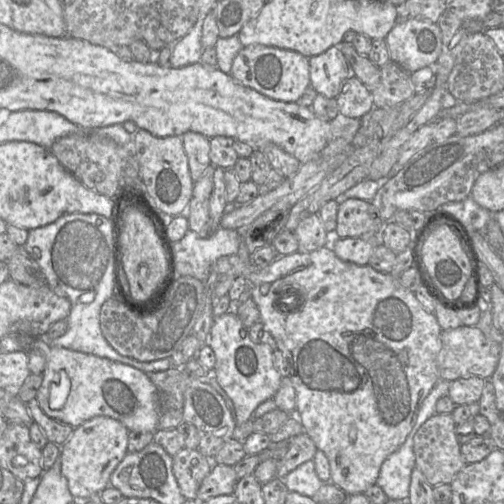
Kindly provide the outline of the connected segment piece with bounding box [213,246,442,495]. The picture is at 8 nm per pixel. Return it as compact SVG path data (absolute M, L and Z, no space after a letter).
M325 246L313 252L295 252L290 255L277 256L268 266L257 266L250 259L241 259L237 254L218 258L213 265L218 274L244 277L250 284L251 298L260 312L260 321L272 334L287 359L291 372L289 379L296 393L296 416L305 432L315 443L317 450L321 450L327 457L330 465L330 482L347 495L364 494L372 485L377 484L377 478L384 460L395 452L406 441L412 430L424 399L440 380L437 358L442 348L440 327L434 313L428 312L418 301L415 293L406 288L398 277L389 273L381 273L370 265L357 265L341 260L334 251Z

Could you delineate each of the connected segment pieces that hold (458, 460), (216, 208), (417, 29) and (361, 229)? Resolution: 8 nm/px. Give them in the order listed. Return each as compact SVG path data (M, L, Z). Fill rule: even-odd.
M435 413L422 424L414 436L415 467L423 473L432 487L451 484L457 473L467 464L461 454L461 444L456 439L455 428L452 414Z
M210 164L194 182L192 196L184 215L189 229L201 238L211 237L220 227L226 201L225 169Z
M419 18L397 22L385 41L390 60L408 73L434 67L442 49L438 24Z
M349 198L339 205L336 231L340 238L378 237L384 224L371 201Z

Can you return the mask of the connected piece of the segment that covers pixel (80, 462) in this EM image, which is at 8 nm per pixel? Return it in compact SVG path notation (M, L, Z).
M95 416L74 428L62 445L61 472L75 500L88 500L108 487L110 476L128 453L129 430L120 421L108 416Z

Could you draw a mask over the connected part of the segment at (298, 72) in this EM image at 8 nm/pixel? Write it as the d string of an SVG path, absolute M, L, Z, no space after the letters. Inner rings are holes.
M261 44L243 47L233 60L230 75L262 95L283 102L297 102L310 86L309 58L302 54Z

